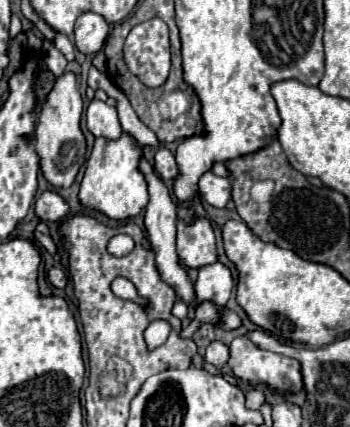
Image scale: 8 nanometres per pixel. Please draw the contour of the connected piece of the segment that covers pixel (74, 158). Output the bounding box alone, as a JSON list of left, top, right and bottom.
[36,72,86,188]

